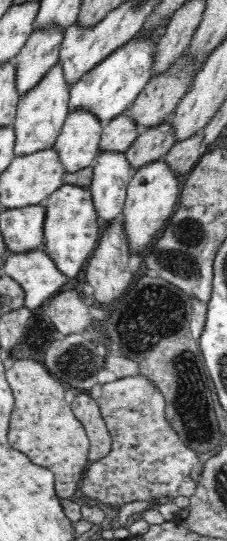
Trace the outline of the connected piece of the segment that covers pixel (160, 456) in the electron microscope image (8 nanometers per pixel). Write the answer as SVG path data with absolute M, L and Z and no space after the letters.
M142 375L119 378L101 387L102 396L96 402L111 436L111 450L108 456L88 466L79 486L82 494L113 506L158 496L191 497L197 484L190 474L200 465L198 453L182 444L164 418L160 389Z

